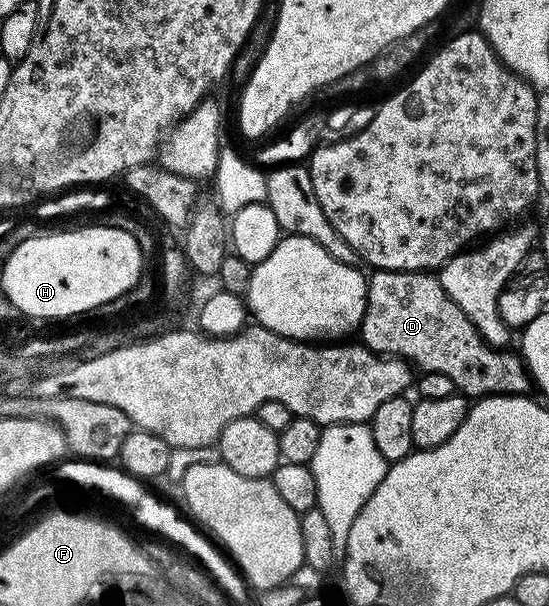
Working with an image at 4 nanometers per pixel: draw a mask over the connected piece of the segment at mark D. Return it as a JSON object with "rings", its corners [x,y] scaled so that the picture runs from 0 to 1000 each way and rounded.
{"rings":[[[681,446],[668,457],[665,520],[650,550],[681,583],[729,591],[772,616],[803,612],[852,658],[951,655],[971,642],[951,587],[929,583],[929,574],[893,569],[785,447]]]}

